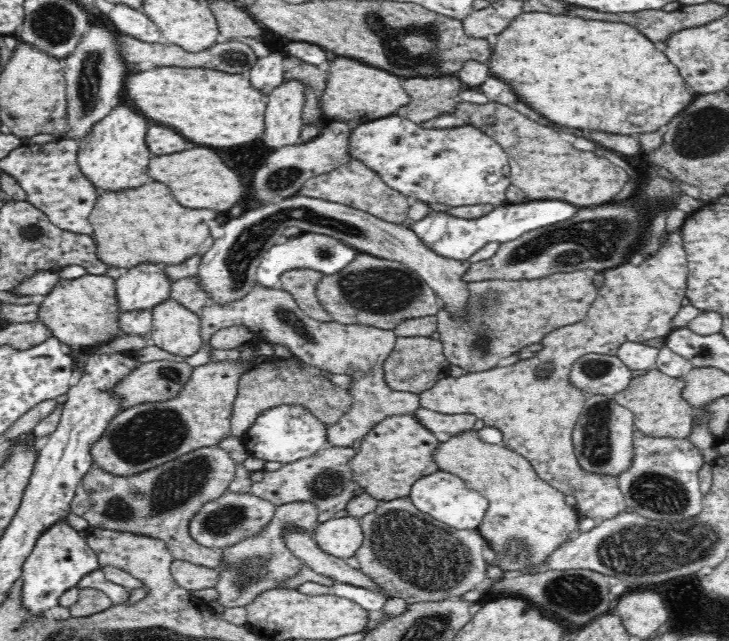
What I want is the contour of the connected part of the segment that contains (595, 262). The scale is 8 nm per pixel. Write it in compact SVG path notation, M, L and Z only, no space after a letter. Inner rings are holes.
M651 169L637 185L629 198L598 206L579 207L578 212L568 221L542 226L524 232L514 240L499 243L492 258L470 265L464 280L470 284L483 280L534 280L576 271L601 272L615 269L628 262L630 254L640 249L645 233L659 212L674 207L675 200L682 195L701 198L699 187L670 179L670 176L660 175ZM520 238L524 238L528 252L518 252Z

